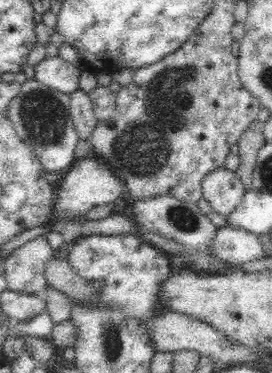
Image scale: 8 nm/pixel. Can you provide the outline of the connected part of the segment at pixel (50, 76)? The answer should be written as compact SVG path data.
M46 56L34 66L34 79L48 88L58 89L64 94L74 94L79 89L79 81L83 70L68 63L61 57Z

